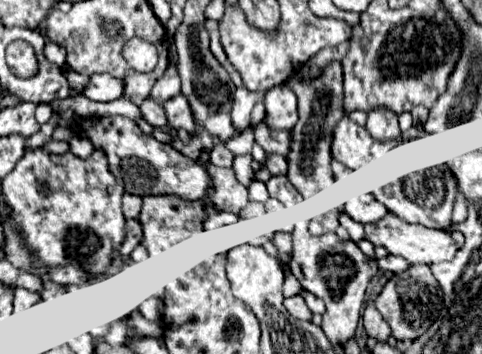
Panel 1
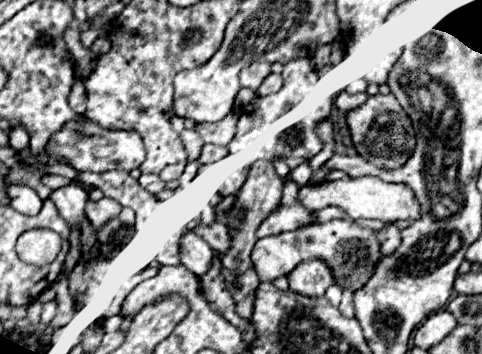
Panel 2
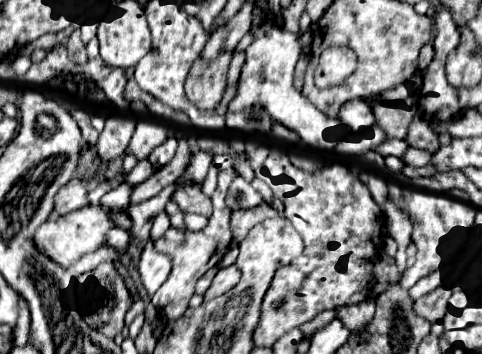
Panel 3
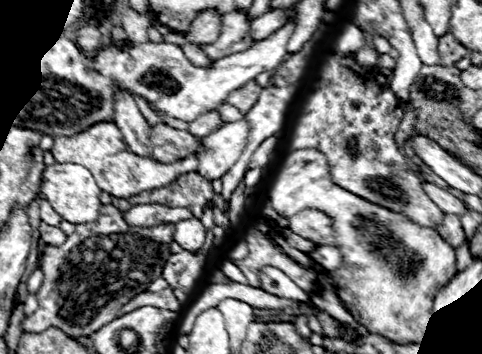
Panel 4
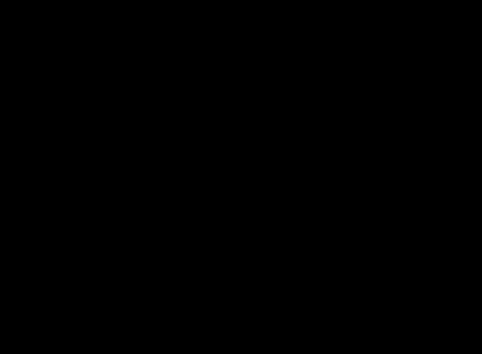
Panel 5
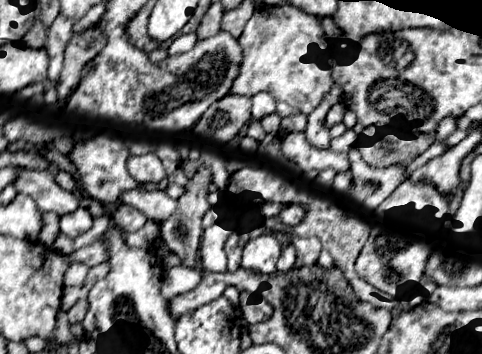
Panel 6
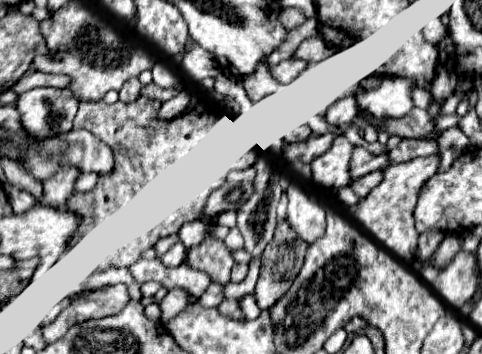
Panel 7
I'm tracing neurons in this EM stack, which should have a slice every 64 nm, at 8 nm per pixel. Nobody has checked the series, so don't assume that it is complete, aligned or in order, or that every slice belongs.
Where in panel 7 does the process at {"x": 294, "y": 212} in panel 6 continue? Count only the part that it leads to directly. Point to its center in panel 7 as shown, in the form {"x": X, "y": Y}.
{"x": 177, "y": 106}

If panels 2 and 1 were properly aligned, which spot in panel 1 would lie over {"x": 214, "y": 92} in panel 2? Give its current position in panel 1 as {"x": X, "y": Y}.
{"x": 265, "y": 280}

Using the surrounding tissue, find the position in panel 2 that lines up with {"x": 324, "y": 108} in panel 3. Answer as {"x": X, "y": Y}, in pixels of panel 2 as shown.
{"x": 56, "y": 220}

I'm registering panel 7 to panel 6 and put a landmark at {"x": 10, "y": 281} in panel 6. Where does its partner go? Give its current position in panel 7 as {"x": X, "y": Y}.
{"x": 372, "y": 13}

